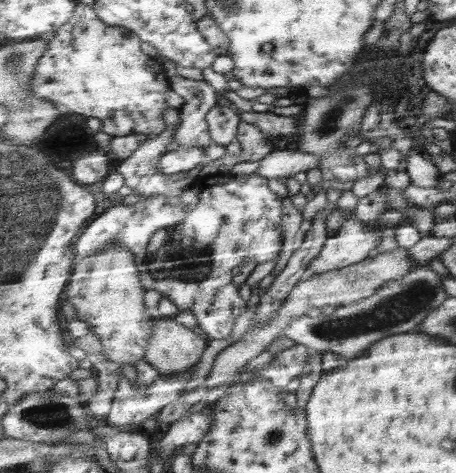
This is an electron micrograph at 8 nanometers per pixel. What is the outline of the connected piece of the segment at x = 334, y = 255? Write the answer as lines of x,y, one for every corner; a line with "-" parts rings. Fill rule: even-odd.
354,216
340,231
329,238
319,257
310,265
307,278
363,263
372,258
375,248
385,238
385,224
364,221

